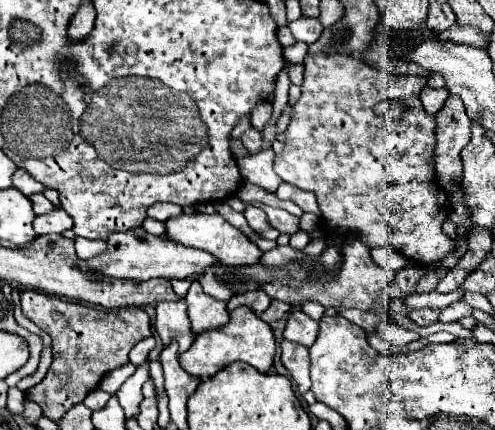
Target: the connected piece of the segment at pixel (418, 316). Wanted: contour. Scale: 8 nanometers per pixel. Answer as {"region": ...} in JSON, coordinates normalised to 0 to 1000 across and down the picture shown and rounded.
{"region":[[[848,719],[848,723],[828,723],[828,737],[836,742],[836,751],[844,756],[869,756],[869,751],[881,751],[885,747],[885,733],[889,723],[873,723],[873,719]]]}

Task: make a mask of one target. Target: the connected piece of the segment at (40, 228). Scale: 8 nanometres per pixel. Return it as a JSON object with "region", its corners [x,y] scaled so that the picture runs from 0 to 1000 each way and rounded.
{"region":[[[109,486],[109,491],[101,491],[93,500],[77,500],[69,509],[69,537],[73,537],[73,547],[129,542],[133,533],[145,533],[145,509],[125,486]]]}

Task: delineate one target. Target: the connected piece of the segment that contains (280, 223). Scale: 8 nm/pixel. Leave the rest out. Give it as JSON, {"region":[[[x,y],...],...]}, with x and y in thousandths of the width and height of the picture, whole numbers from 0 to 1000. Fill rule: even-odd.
{"region":[[[525,477],[525,486],[537,491],[541,500],[541,519],[566,537],[566,542],[578,542],[578,547],[594,547],[602,537],[602,505],[586,500],[582,491],[570,491],[570,486],[549,486],[549,481],[537,481],[537,477]]]}

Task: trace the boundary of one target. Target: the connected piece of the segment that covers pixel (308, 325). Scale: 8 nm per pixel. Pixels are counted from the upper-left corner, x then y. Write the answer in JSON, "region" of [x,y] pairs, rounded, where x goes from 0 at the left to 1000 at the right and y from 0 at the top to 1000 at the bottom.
{"region":[[[594,719],[582,733],[578,765],[574,765],[574,788],[626,807],[638,793],[638,779],[642,779],[642,747],[634,747],[630,737],[622,737],[606,719]]]}

